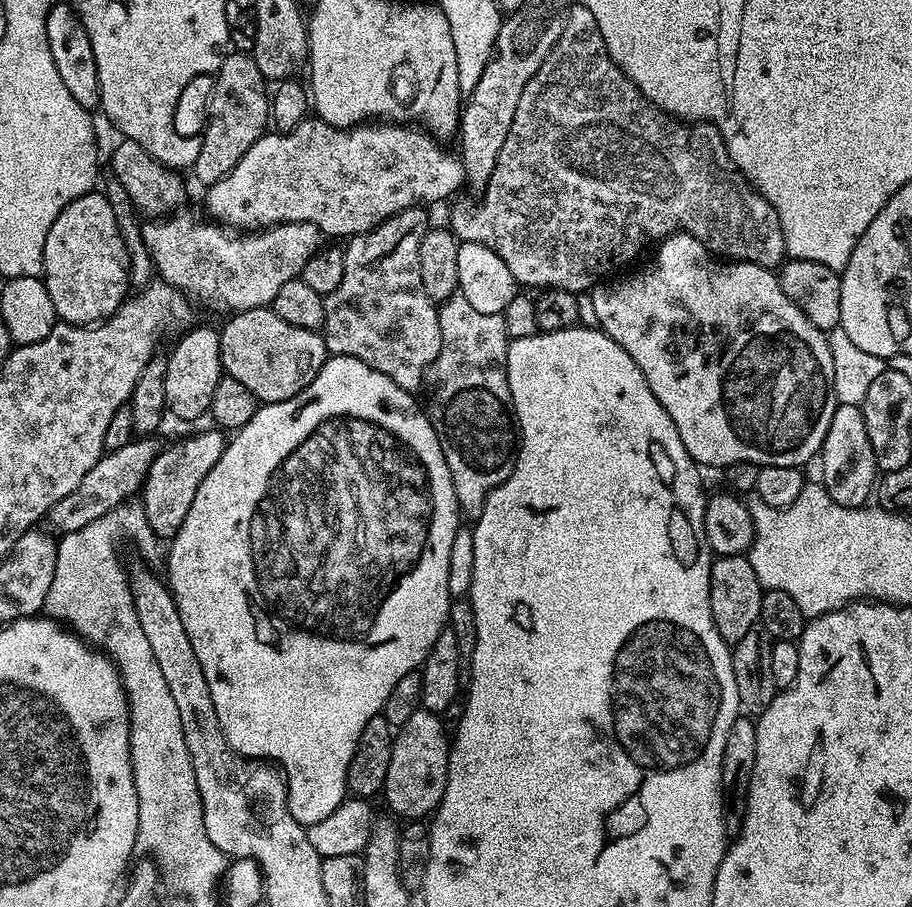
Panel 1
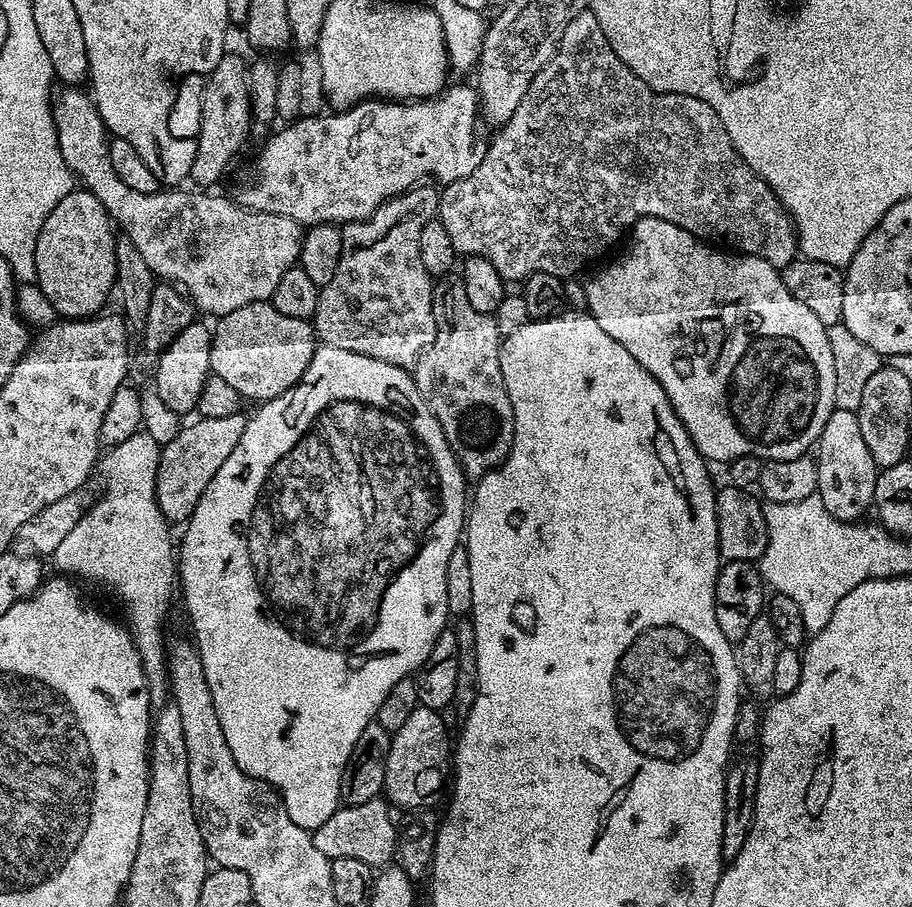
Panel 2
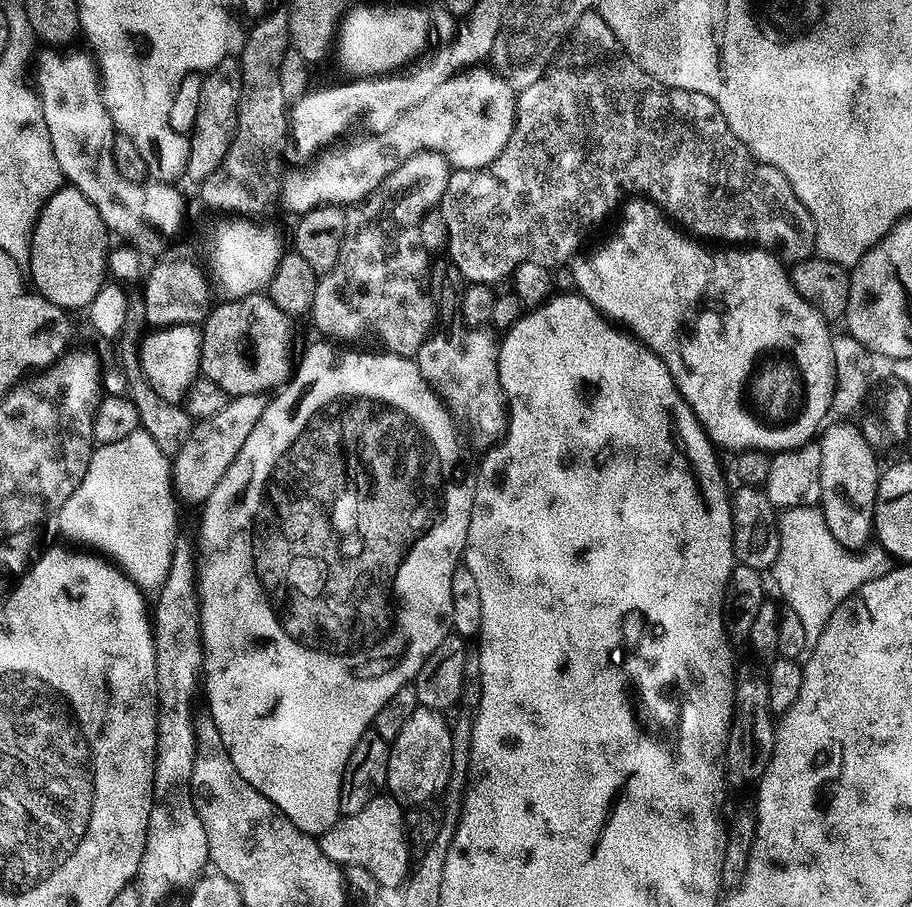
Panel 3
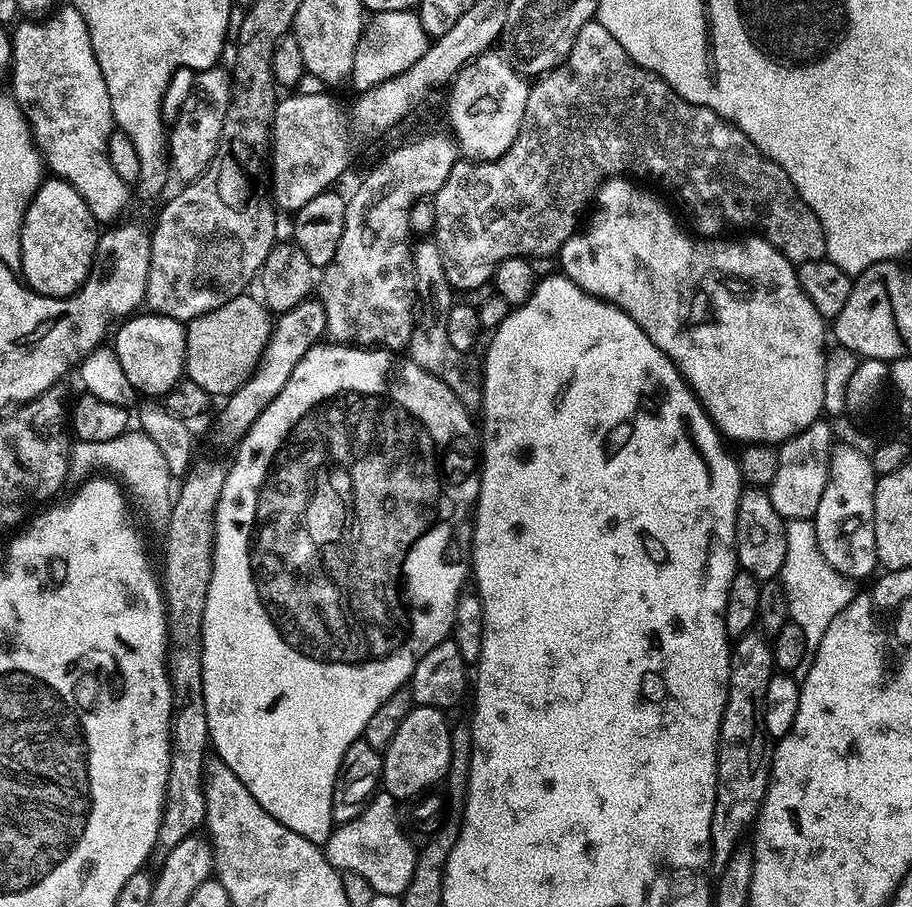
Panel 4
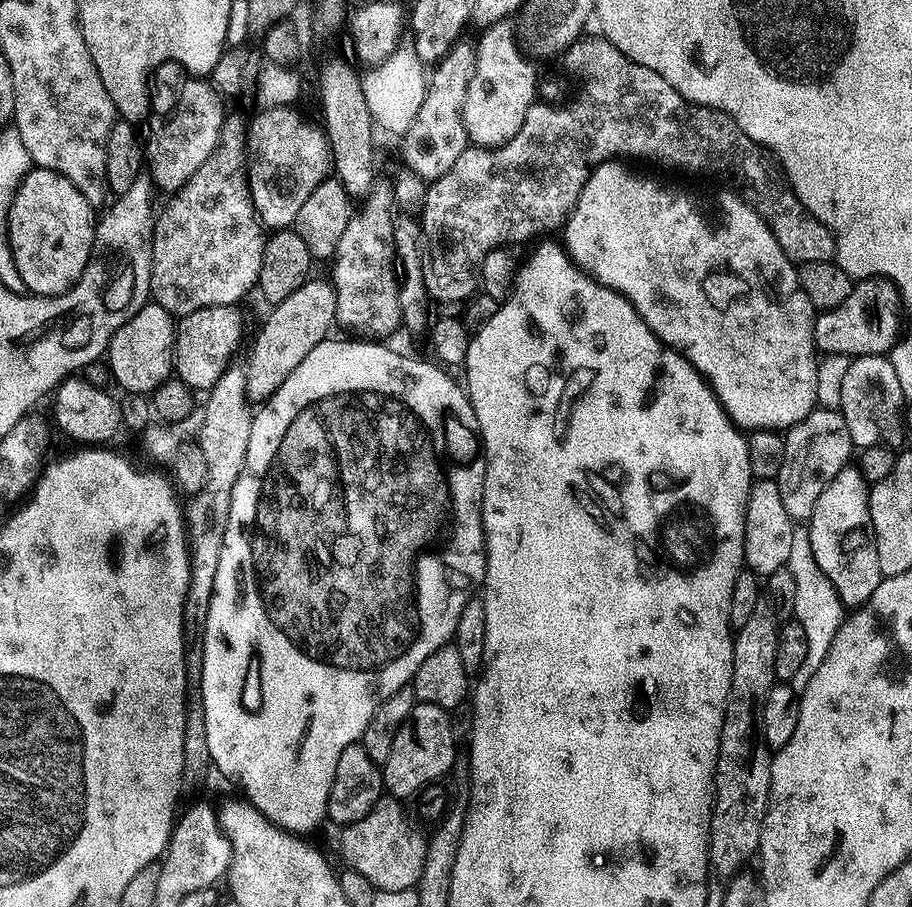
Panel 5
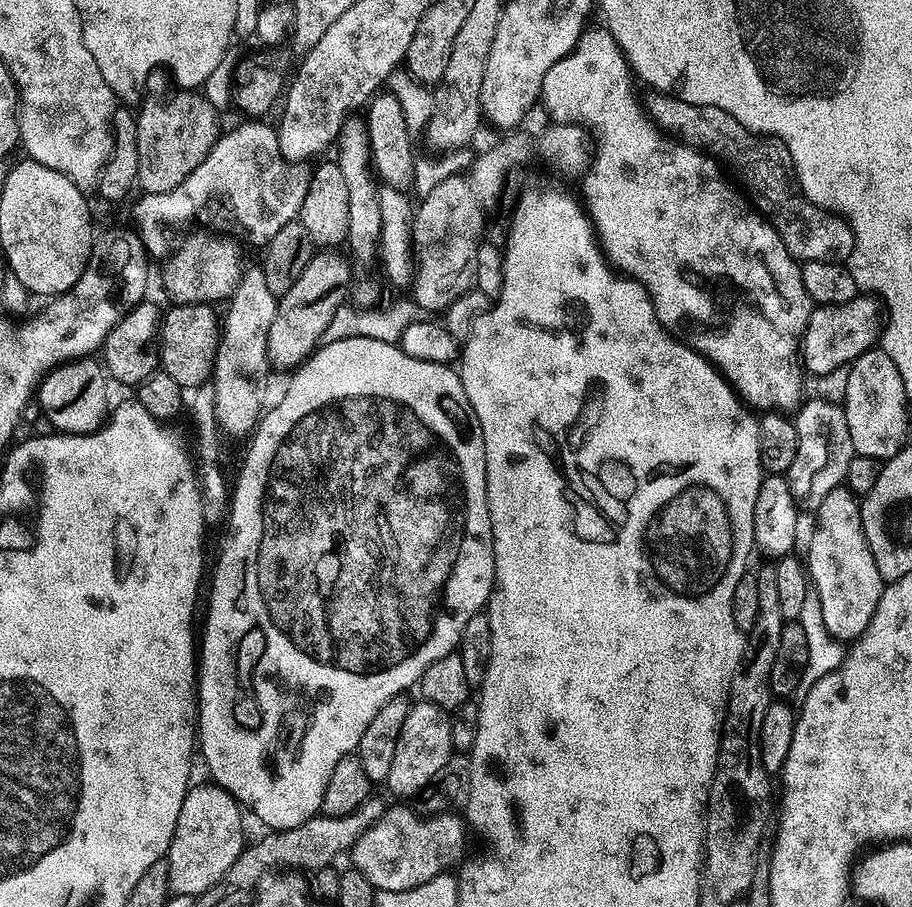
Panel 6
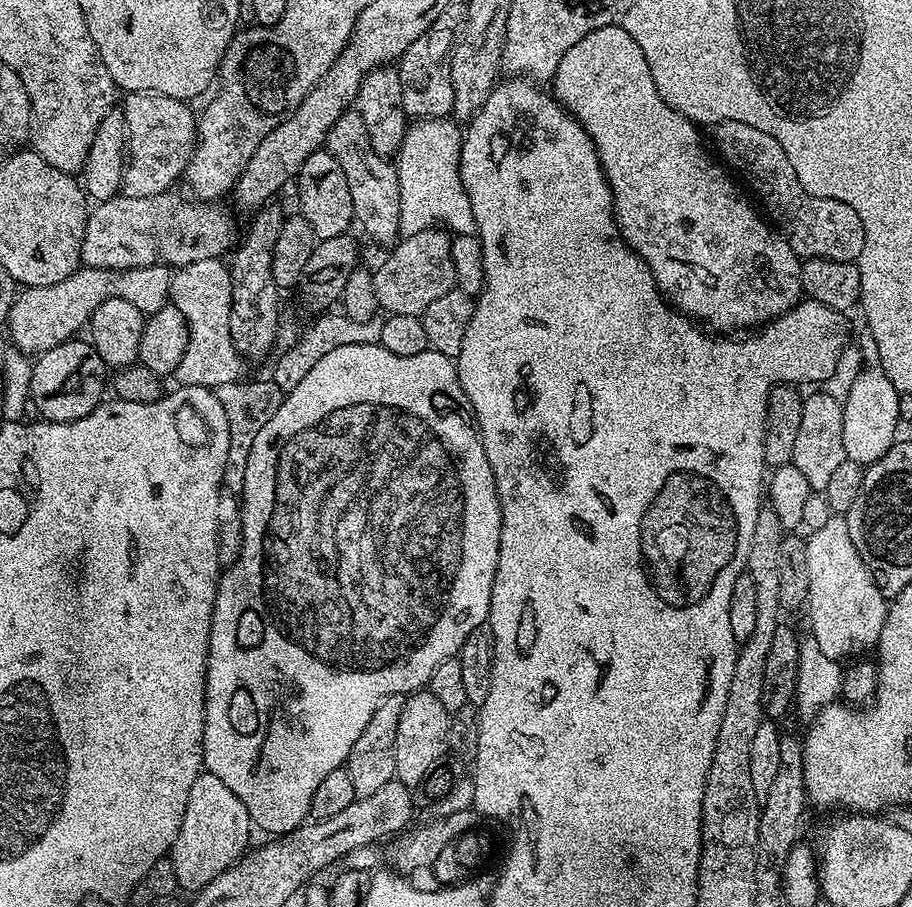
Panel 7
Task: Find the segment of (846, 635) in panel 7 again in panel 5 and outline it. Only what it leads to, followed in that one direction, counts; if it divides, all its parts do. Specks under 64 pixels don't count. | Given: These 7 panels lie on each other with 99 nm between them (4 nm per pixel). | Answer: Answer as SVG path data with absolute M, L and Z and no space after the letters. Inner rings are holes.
M856 466L843 468L830 482L830 486L822 490L814 506L814 514L806 522L814 558L839 596L841 605L849 610L856 610L871 600L882 579L870 522L869 491L870 486Z

